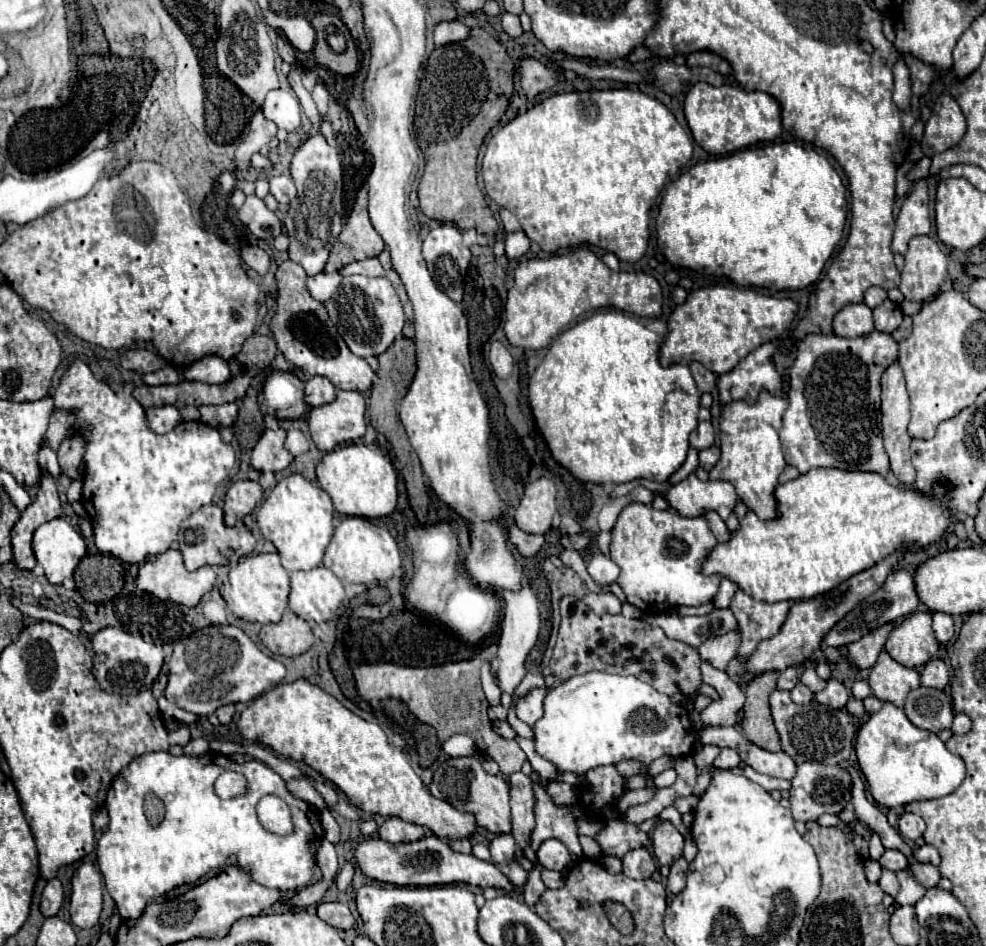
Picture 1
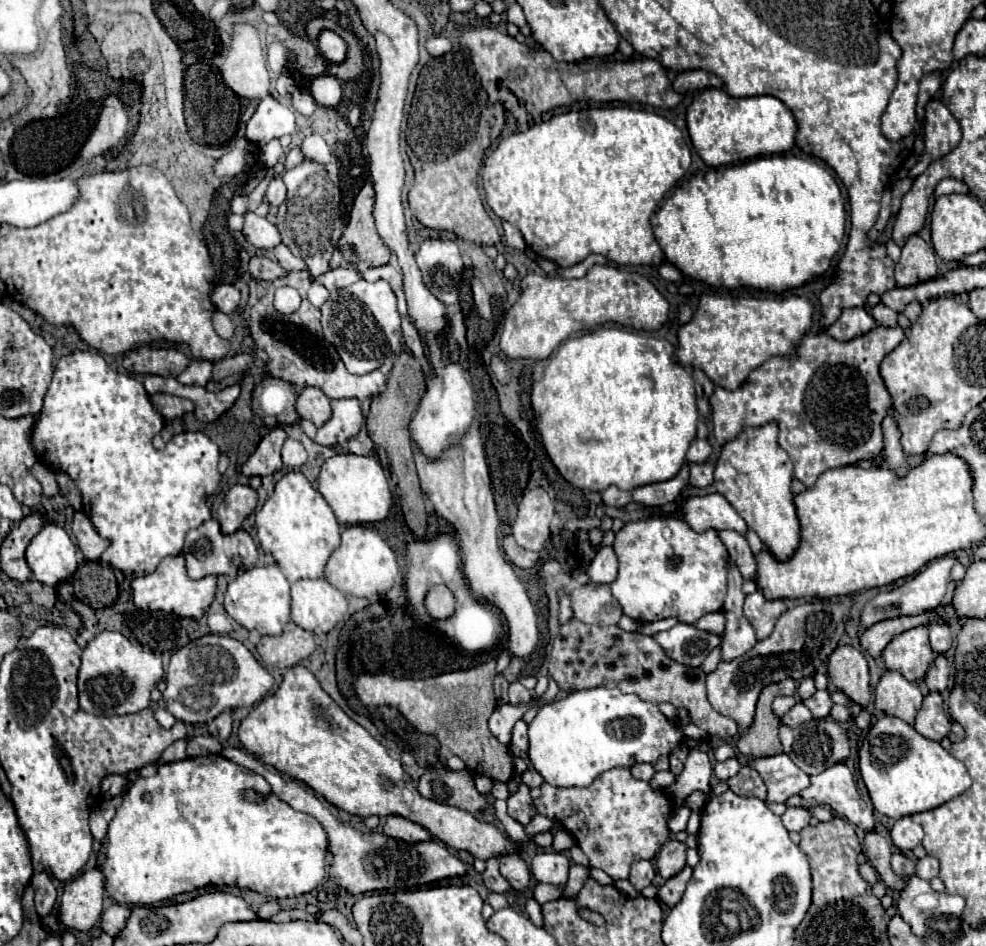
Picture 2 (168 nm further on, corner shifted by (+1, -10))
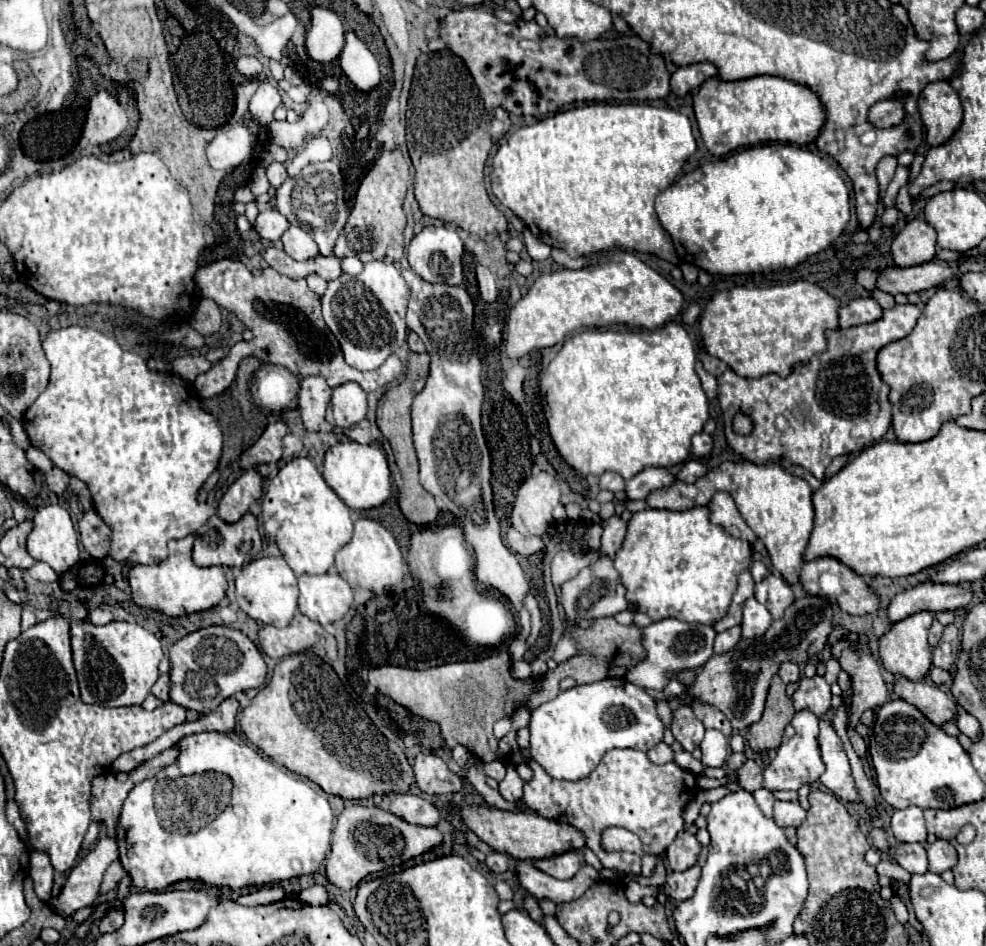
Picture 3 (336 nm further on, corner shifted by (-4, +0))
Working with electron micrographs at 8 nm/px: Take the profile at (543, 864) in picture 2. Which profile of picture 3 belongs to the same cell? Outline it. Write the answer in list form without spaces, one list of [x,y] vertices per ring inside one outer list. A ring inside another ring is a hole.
[[[568,850],[568,852],[562,852],[562,854],[554,854],[550,858],[534,860],[532,864],[538,870],[546,872],[548,876],[552,876],[552,878],[568,880],[578,872],[578,868],[582,866],[582,860],[580,860],[580,854],[576,850]]]

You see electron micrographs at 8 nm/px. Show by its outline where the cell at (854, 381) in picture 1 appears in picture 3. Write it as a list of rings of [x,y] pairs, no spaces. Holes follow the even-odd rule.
[[[904,304],[904,306],[894,306],[890,310],[884,310],[882,318],[870,324],[860,324],[848,330],[826,330],[826,340],[828,348],[820,354],[814,354],[810,362],[802,362],[792,366],[792,372],[786,378],[768,374],[756,380],[740,378],[736,372],[730,368],[720,376],[718,384],[718,402],[724,418],[724,434],[726,442],[730,448],[742,456],[748,458],[750,462],[756,464],[766,464],[772,460],[778,460],[780,456],[786,460],[786,466],[804,466],[810,470],[818,480],[824,480],[824,472],[830,466],[830,462],[846,452],[856,452],[872,442],[878,442],[890,428],[892,422],[892,404],[888,400],[890,386],[880,378],[878,368],[876,368],[876,356],[878,352],[898,340],[904,338],[912,332],[918,316],[920,316],[920,306],[914,304]],[[742,412],[750,416],[752,420],[752,432],[748,436],[738,436],[732,430],[732,418]]]

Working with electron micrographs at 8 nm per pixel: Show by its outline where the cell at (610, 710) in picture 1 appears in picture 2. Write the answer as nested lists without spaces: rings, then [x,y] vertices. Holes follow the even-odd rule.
[[[605,686],[591,690],[577,690],[561,700],[545,704],[539,708],[537,716],[529,724],[529,760],[547,784],[559,788],[589,786],[601,772],[611,768],[619,766],[629,768],[639,762],[655,764],[661,754],[669,754],[679,744],[681,744],[681,734],[677,732],[673,722],[661,714],[657,704],[645,702],[637,694],[623,694],[619,692],[619,688],[605,688]]]

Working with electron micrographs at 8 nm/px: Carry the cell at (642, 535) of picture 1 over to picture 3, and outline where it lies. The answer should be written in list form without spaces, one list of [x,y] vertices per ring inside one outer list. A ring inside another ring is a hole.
[[[706,506],[684,512],[648,508],[632,514],[624,544],[614,558],[614,566],[626,588],[626,600],[634,604],[638,612],[648,614],[652,620],[664,620],[672,616],[684,622],[700,624],[714,624],[726,614],[738,586],[738,574],[746,570],[750,562],[752,562],[750,544],[730,536],[722,526],[710,524]]]

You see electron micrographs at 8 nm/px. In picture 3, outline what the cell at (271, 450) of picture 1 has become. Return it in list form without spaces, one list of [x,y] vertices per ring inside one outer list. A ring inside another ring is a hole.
[[[282,420],[268,424],[268,428],[260,436],[260,440],[242,454],[240,466],[254,468],[258,464],[278,462],[282,458],[282,438],[286,432],[288,432],[288,426]]]

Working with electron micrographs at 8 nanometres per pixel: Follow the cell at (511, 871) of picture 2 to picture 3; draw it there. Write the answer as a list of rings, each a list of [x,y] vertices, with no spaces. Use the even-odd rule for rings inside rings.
[[[526,860],[516,862],[516,872],[518,872],[520,884],[532,896],[536,896],[538,900],[548,898],[552,902],[572,902],[572,900],[580,898],[588,890],[588,886],[592,886],[592,882],[596,882],[600,876],[600,872],[594,866],[584,864],[574,878],[560,882],[560,880],[544,874],[542,870],[534,868]]]

